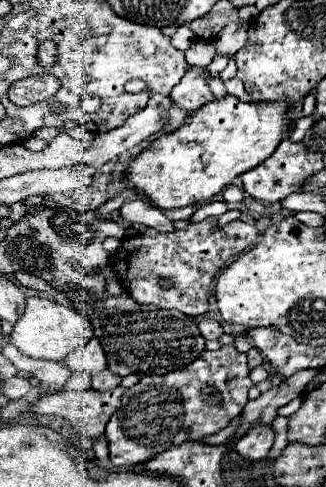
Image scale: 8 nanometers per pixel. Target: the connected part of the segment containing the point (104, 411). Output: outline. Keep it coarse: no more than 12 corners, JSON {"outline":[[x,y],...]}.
{"outline":[[126,388],[46,392],[30,404],[90,440],[104,434]]}

